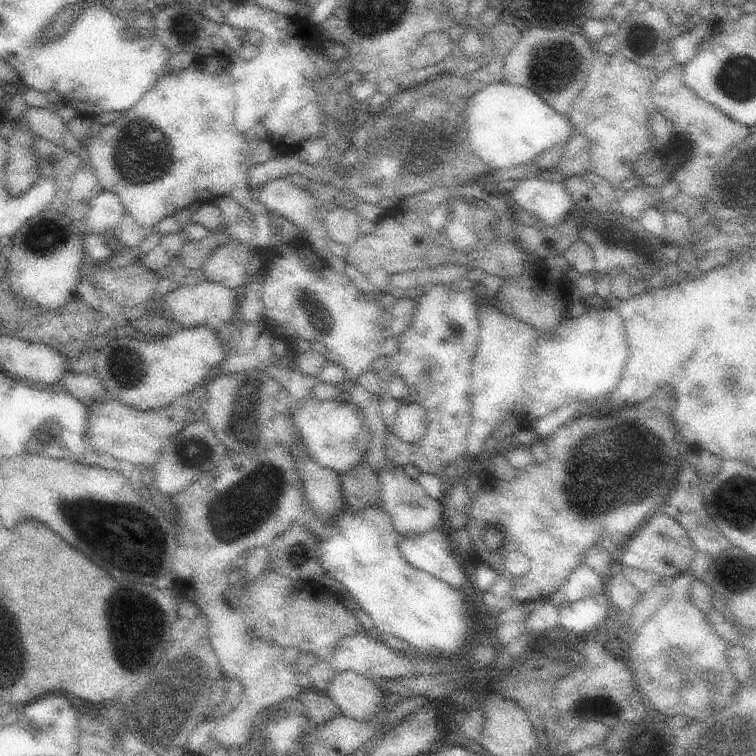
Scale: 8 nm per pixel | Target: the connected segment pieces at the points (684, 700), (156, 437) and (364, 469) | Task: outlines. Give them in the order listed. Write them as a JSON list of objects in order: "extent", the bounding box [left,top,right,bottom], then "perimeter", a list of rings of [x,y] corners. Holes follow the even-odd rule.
[{"extent":[627,570,739,720],"perimeter":[[[687,570],[665,584],[667,602],[643,624],[633,642],[633,650],[627,650],[627,666],[653,716],[681,714],[687,718],[703,720],[715,710],[721,710],[721,706],[733,698],[733,692],[739,686],[725,656],[729,644],[715,634],[709,618],[697,610],[689,598],[693,582],[695,578]],[[645,678],[651,682],[645,682]],[[681,706],[685,710],[681,710]]]},{"extent":[85,398,193,468],"perimeter":[[[107,398],[107,400],[93,400],[89,410],[89,424],[85,432],[87,446],[95,450],[97,454],[109,454],[117,462],[123,464],[123,468],[131,466],[153,466],[155,460],[159,460],[165,442],[169,442],[175,434],[179,434],[193,418],[193,412],[189,412],[183,404],[171,404],[157,410],[137,410],[133,406],[125,406],[119,400]]]},{"extent":[339,462,383,512],"perimeter":[[[359,462],[345,474],[339,474],[343,500],[345,504],[359,512],[365,506],[383,506],[381,504],[381,482],[377,478],[377,472],[367,464]]]}]

